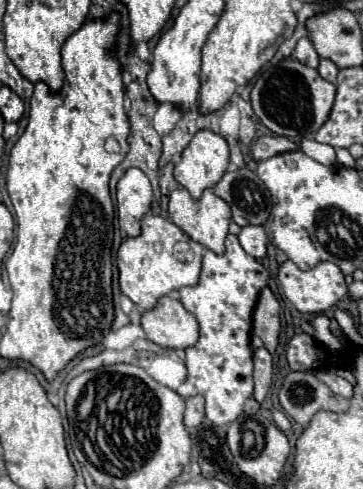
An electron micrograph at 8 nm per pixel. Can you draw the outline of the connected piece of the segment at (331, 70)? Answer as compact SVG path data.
M321 60L321 64L319 64L319 74L325 78L325 80L329 80L329 82L337 82L337 72L339 72L339 68L331 62L331 60Z

